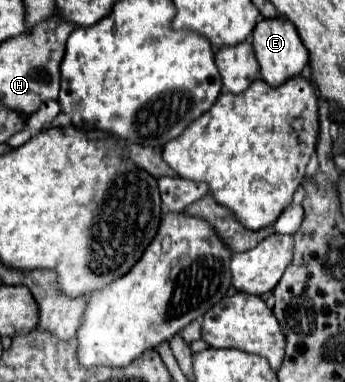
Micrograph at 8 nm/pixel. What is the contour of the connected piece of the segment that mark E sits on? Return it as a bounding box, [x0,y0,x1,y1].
[253,16,309,86]

